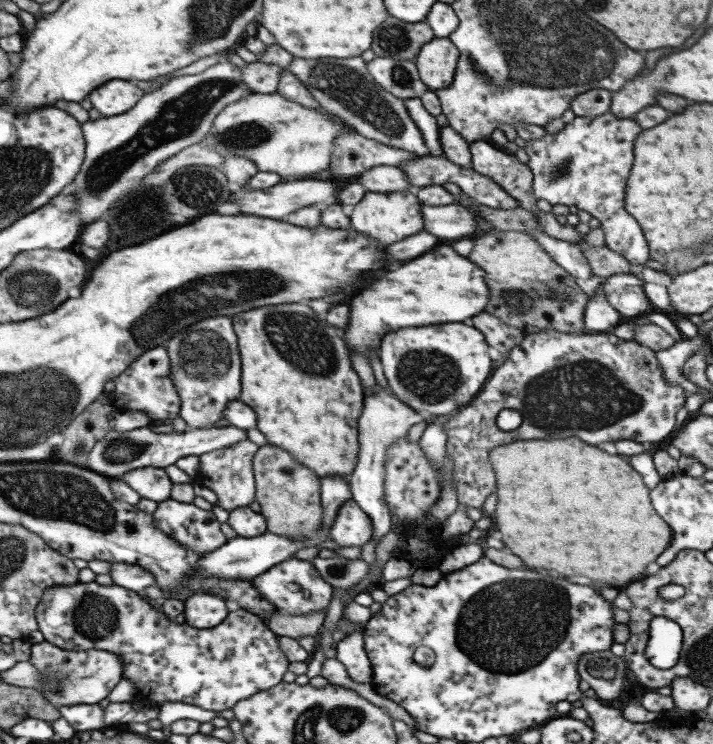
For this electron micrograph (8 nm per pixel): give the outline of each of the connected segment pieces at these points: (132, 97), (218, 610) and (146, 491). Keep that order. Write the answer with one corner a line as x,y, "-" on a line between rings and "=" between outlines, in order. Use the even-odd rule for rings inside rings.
113,79
100,84
88,95
91,107
103,117
128,112
144,95
134,82
=
195,594
183,601
183,604
184,623
199,629
217,626
230,609
221,598
205,594
=
137,468
119,478
140,498
161,502
169,499
172,483
161,468

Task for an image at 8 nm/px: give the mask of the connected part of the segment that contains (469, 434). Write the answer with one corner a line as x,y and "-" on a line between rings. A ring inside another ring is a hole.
551,329
524,335
521,342
511,348
502,364
490,372
481,390
443,425
447,437
446,453
453,465
451,485
455,489
457,502
466,508
481,509
485,498
495,492
495,478
488,462
488,452
500,444
529,438
545,440
567,436
575,436
587,444
615,440
656,442
675,432
675,412
684,404
686,396
680,386
667,384
654,352
634,340
623,340
609,332
589,335
587,332
562,333
-
504,408
521,414
519,428
508,433
502,433
495,426
495,416

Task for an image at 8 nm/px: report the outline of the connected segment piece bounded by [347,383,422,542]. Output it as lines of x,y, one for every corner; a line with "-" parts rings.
375,383
373,392
365,393
362,398
362,409
357,419
357,442
359,453
356,454
356,464
347,478
351,499
371,520
371,538
380,541
380,538
391,528
391,518
387,504
383,497
383,463
385,463
385,451
396,440
404,438
407,430
421,422
421,416
414,409
403,404
395,395

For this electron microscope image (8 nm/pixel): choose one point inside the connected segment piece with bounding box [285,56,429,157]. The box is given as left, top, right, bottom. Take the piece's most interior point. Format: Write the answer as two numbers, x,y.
343,87

